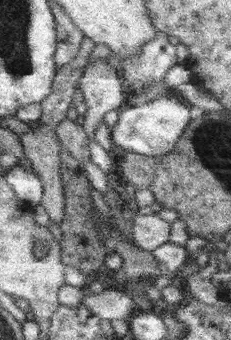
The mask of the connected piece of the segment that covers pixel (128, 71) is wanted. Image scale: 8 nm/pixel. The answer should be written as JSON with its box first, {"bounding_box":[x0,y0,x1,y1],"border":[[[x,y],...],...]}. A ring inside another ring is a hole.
{"bounding_box":[123,31,179,84],"border":[[[158,31],[157,38],[142,48],[142,53],[129,57],[123,64],[126,84],[162,83],[169,70],[179,63],[178,48],[169,40],[168,34]]]}

